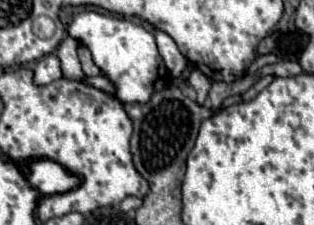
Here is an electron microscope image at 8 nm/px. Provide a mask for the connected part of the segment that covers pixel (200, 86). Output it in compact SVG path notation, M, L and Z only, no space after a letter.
M195 69L191 75L189 75L189 83L191 83L191 87L197 91L197 103L205 103L205 99L207 99L207 93L209 93L209 87L211 87L211 81L199 71L199 69Z

